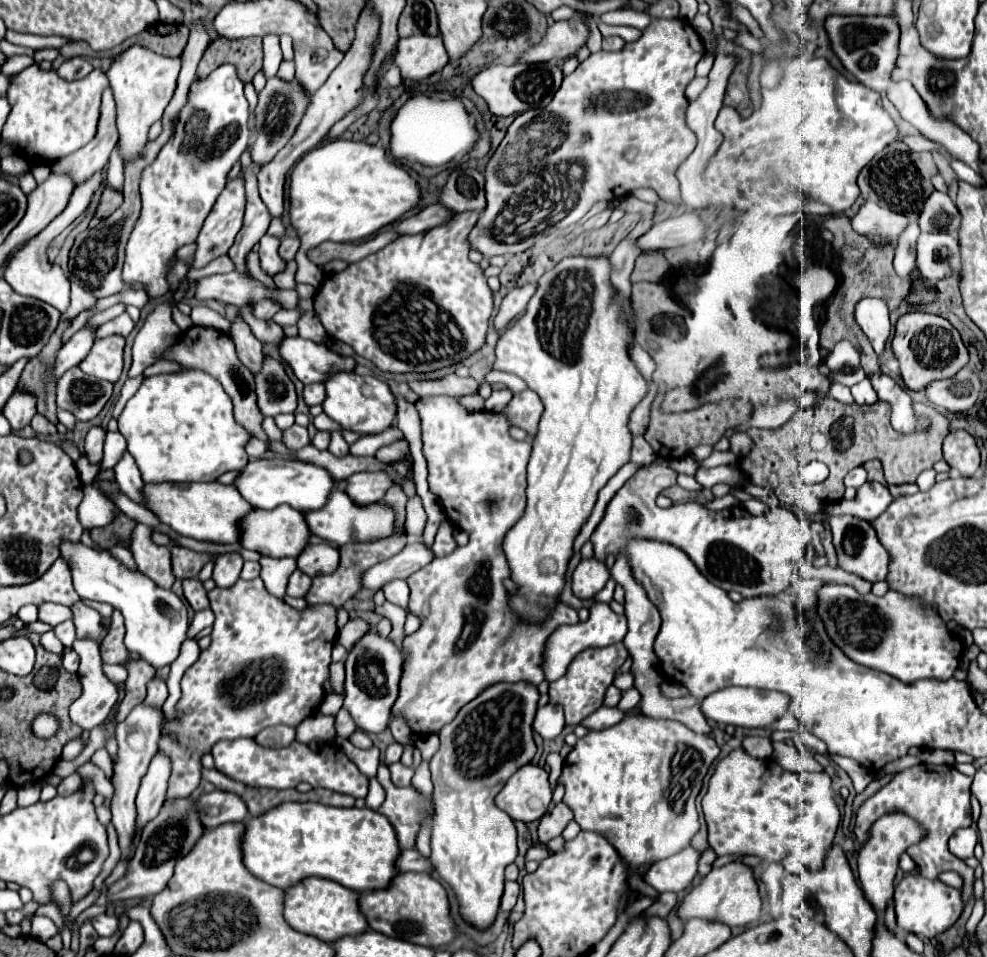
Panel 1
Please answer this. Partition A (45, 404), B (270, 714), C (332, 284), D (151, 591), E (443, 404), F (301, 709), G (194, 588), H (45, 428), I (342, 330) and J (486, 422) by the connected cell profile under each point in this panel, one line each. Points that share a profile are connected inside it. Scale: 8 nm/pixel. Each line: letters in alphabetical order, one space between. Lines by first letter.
A
B F
C I
D
E J
G
H

